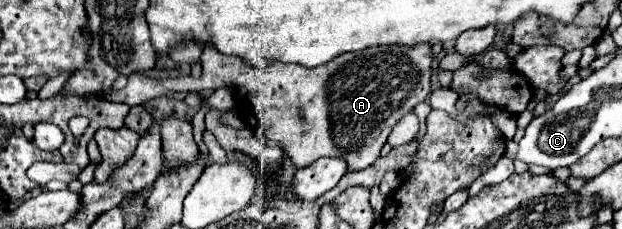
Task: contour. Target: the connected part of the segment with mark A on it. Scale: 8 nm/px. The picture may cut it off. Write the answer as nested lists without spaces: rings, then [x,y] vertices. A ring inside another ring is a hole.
[[[205,46],[211,54],[201,56],[201,78],[181,76],[175,80],[155,80],[147,74],[133,74],[121,92],[103,92],[103,99],[125,102],[129,106],[145,106],[149,100],[163,98],[169,92],[207,92],[221,86],[235,90],[251,102],[253,114],[259,118],[261,134],[281,144],[297,168],[305,168],[323,156],[337,156],[351,162],[351,170],[371,166],[379,154],[391,128],[409,114],[419,102],[431,94],[431,46],[375,46],[359,54],[343,54],[327,66],[305,68],[299,64],[275,62],[265,70],[251,70],[239,58],[223,58],[213,46]]]

